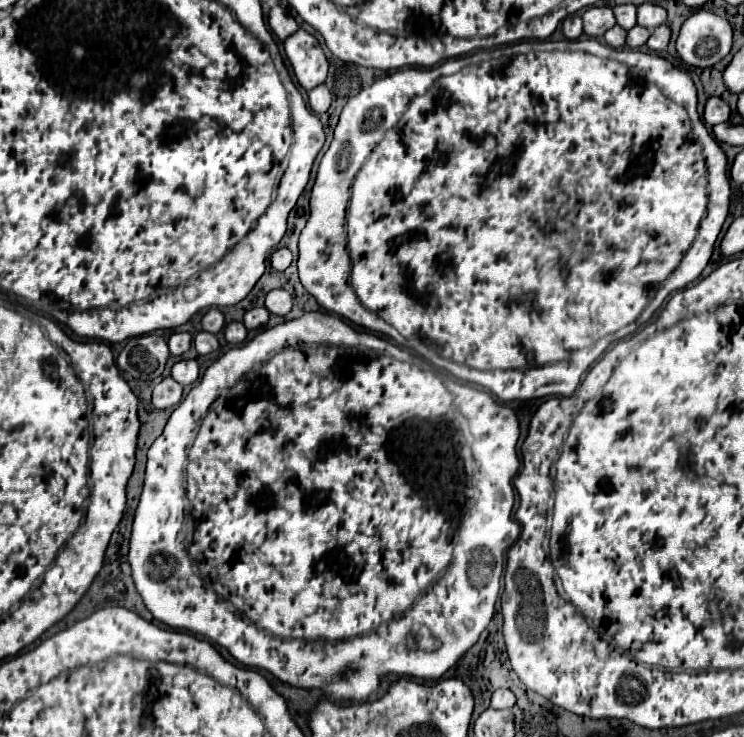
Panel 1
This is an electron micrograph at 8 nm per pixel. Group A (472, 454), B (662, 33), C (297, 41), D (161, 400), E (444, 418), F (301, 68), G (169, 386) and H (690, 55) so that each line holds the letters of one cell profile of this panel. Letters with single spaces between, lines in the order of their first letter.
A E
B
C F
D G
H

